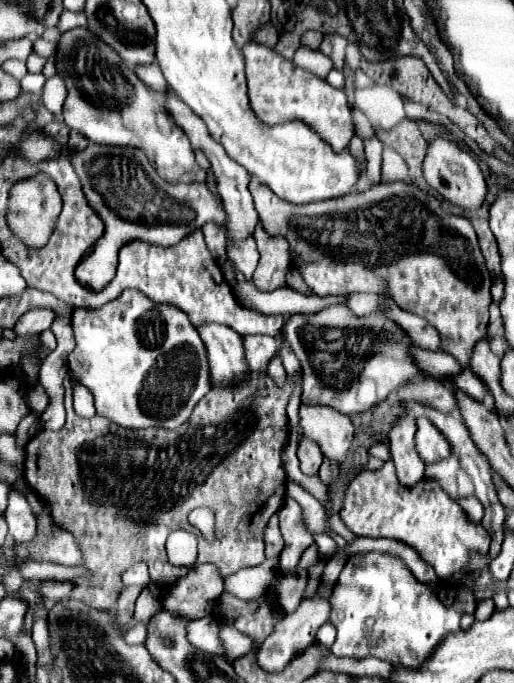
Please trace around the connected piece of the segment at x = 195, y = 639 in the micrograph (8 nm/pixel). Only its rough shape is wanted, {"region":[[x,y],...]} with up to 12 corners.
{"region":[[212,616],[188,624],[188,642],[202,652],[226,656]]}

